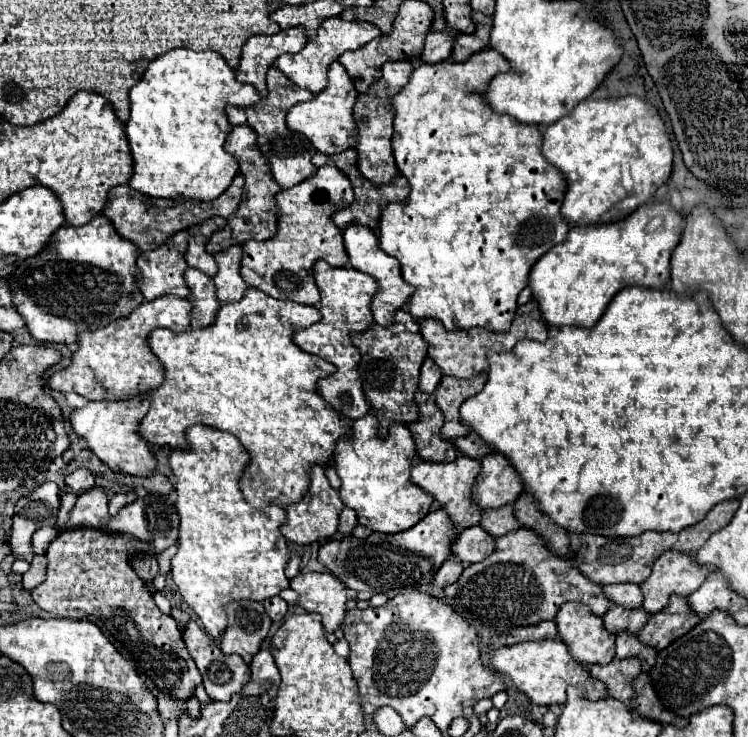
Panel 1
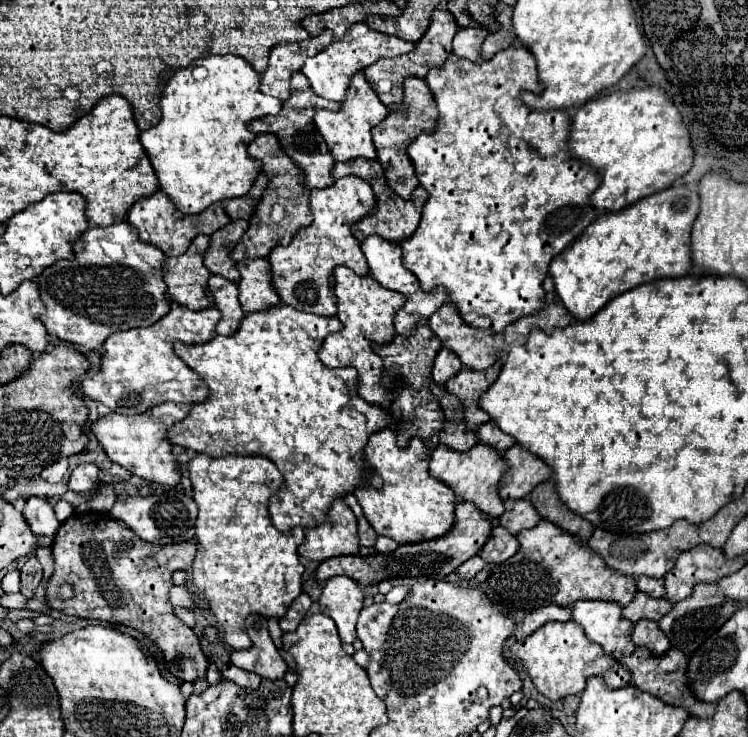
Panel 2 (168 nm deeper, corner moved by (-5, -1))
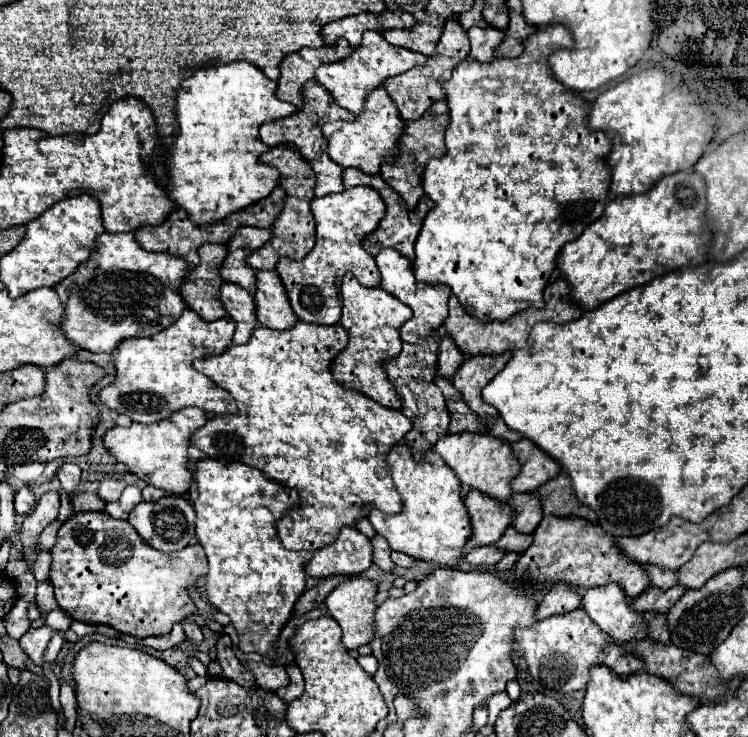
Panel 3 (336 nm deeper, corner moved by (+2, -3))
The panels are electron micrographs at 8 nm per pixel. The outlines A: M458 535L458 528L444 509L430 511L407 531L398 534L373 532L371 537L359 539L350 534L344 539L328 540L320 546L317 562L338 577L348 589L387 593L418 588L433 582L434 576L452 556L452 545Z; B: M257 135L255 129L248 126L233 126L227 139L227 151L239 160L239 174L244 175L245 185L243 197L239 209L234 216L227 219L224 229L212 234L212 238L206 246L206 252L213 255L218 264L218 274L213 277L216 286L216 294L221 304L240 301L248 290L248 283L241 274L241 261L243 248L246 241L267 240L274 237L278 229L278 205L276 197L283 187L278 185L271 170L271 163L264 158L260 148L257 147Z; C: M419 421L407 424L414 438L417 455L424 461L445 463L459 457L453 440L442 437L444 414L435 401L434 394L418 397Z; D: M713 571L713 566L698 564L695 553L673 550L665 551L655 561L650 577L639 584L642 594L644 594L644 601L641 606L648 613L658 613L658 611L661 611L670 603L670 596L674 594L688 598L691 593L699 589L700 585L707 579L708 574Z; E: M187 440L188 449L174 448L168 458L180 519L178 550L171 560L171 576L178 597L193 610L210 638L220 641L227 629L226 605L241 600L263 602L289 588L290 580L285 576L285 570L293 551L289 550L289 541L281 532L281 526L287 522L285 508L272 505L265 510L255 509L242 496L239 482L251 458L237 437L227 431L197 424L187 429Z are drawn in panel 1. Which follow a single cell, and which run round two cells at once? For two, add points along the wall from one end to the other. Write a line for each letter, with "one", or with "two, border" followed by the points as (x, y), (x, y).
A: one
B: two, border (240, 246), (237, 244), (230, 245), (216, 252), (213, 256)
C: one
D: one
E: one

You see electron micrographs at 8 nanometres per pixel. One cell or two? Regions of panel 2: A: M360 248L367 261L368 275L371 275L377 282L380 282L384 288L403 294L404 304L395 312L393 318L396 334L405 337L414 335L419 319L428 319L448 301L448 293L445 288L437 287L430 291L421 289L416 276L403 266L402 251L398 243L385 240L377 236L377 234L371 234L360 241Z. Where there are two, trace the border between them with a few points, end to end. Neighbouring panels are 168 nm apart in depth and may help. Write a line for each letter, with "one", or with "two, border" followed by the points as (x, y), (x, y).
A: one

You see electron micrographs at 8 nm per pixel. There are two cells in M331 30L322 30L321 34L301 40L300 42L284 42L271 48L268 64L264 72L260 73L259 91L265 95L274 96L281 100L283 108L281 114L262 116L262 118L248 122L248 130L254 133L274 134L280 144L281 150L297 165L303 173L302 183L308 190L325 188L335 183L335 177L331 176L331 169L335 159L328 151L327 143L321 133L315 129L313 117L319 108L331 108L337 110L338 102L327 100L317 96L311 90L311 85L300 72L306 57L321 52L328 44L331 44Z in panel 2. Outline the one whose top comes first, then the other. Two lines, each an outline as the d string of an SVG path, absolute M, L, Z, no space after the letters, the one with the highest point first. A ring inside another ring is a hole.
M325 29L307 40L275 45L269 52L264 72L260 73L259 91L278 98L281 103L285 102L290 97L290 79L293 73L300 71L306 57L321 52L331 41L332 32Z
M294 72L290 79L290 97L282 102L281 114L262 116L262 118L248 122L248 130L254 133L274 134L280 144L281 150L297 165L303 173L302 183L308 190L325 188L335 183L335 177L331 176L331 169L335 159L328 151L327 143L321 133L315 129L313 117L319 108L331 108L337 110L340 104L317 96L311 90L309 81L302 72Z

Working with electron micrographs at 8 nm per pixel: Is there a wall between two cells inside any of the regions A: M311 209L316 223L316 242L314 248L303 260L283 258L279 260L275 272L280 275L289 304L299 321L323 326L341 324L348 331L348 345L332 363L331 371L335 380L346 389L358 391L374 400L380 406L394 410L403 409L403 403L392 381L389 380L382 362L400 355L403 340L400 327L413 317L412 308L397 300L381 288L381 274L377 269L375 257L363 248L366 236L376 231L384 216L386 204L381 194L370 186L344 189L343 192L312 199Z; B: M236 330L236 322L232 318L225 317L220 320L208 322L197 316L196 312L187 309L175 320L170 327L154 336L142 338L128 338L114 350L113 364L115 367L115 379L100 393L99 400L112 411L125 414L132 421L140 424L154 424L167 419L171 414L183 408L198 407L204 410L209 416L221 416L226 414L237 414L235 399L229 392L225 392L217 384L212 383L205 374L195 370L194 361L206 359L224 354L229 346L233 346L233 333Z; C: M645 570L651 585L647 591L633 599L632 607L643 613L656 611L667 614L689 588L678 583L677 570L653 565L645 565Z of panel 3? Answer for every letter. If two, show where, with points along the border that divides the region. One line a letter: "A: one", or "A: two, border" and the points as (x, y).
A: two, border (380, 287), (367, 287), (348, 272), (340, 281), (339, 292), (342, 307), (339, 322)
B: one
C: two, border (678, 583), (667, 589), (651, 585)

